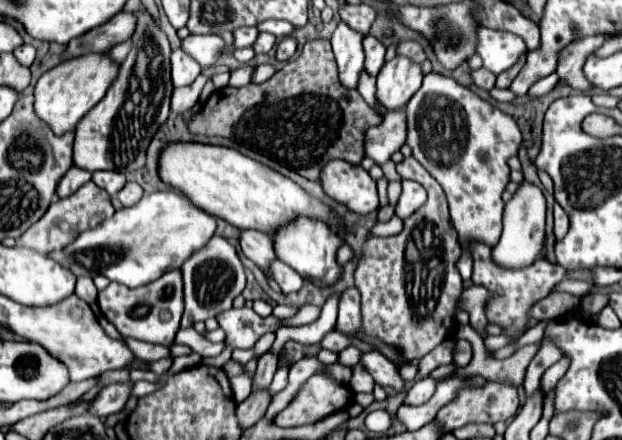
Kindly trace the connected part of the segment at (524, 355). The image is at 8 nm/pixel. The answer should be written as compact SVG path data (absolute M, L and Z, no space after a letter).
M470 324L460 325L456 334L456 340L465 339L470 342L473 349L473 359L467 367L457 367L457 371L449 377L471 377L472 375L481 375L491 381L509 381L515 387L523 383L525 369L539 351L539 343L525 345L519 351L515 351L511 357L497 361L487 357L487 348L483 339L471 327Z

